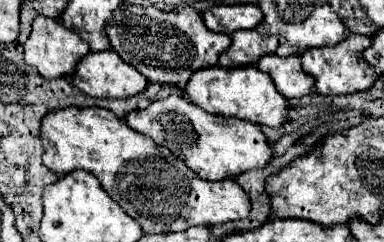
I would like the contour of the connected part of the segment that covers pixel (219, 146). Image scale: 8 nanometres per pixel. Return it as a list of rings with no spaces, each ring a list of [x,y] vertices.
[[[181,96],[155,100],[145,110],[131,112],[127,116],[127,124],[135,132],[155,140],[155,144],[169,148],[203,180],[235,178],[247,170],[265,168],[273,158],[273,148],[267,144],[267,138],[259,126],[245,120],[203,112],[203,108],[187,102]]]

